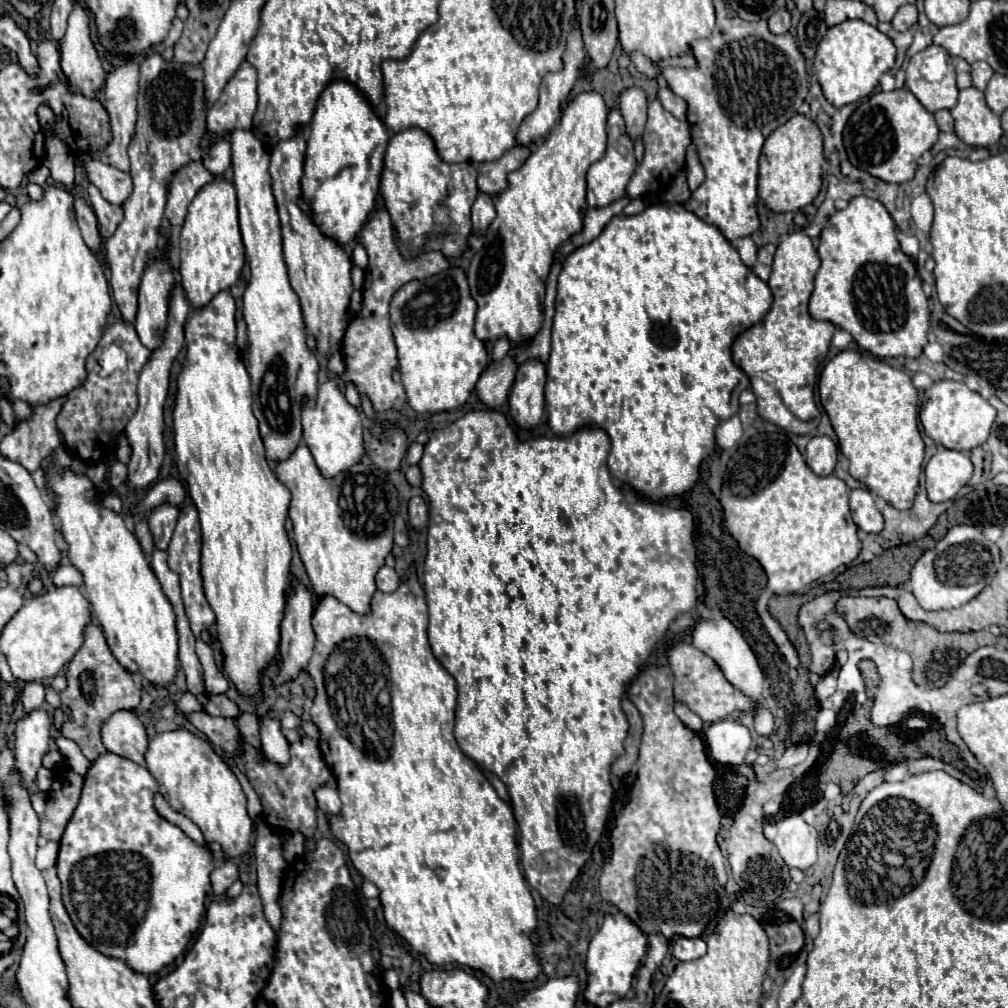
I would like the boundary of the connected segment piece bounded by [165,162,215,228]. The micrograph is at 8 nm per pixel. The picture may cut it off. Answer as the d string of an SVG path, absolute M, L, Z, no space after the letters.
M189 162L183 168L179 168L169 184L167 194L167 206L165 206L165 218L171 226L181 228L187 208L195 194L209 182L213 182L215 176L203 166L203 162Z

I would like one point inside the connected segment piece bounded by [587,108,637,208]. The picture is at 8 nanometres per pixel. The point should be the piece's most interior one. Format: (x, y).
(607, 179)

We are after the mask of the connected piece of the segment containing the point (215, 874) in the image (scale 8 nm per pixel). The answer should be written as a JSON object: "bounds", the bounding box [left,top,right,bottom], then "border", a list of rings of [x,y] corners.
{"bounds":[211,860,239,896],"border":[[[227,860],[211,872],[211,890],[215,896],[223,896],[225,890],[239,878],[239,868],[235,862]]]}

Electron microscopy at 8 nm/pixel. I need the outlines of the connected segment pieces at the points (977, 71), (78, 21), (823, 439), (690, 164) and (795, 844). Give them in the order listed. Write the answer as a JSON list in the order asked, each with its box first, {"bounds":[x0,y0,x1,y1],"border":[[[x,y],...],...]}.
[{"bounds":[971,62,993,90],"border":[[[973,62],[971,64],[971,76],[973,76],[973,86],[979,90],[985,90],[987,82],[993,76],[993,68],[987,62]]]},{"bounds":[59,4,105,100],"border":[[[73,4],[73,12],[69,16],[69,26],[67,26],[63,42],[59,44],[59,50],[61,50],[61,68],[63,68],[63,74],[67,78],[69,90],[79,92],[85,98],[99,100],[103,84],[105,84],[105,72],[101,68],[101,60],[99,60],[97,50],[93,48],[93,42],[91,42],[91,36],[89,36],[87,12],[79,4]]]},{"bounds":[807,436,837,476],"border":[[[813,436],[807,444],[807,464],[809,468],[819,474],[827,476],[833,474],[833,468],[837,464],[837,446],[829,436]]]},{"bounds":[686,143,705,192],"border":[[[692,143],[686,152],[687,184],[691,192],[696,190],[705,179],[704,168],[699,160],[697,148]]]},{"bounds":[775,814,819,870],"border":[[[791,814],[777,824],[775,846],[789,868],[807,870],[817,862],[819,834],[799,814]]]}]

